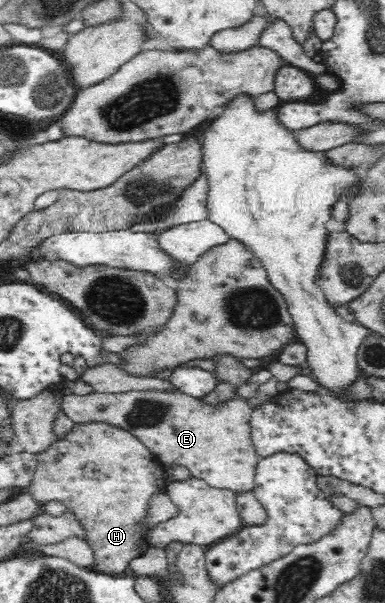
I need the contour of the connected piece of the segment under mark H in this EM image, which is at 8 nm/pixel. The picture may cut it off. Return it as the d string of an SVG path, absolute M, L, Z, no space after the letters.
M86 420L81 423L74 423L73 427L66 432L62 437L53 440L42 453L36 454L36 464L32 473L31 481L26 485L28 493L35 498L43 506L47 503L58 503L65 507L66 511L70 514L72 519L76 521L76 525L80 527L82 535L91 546L94 553L94 567L93 571L101 572L105 575L123 576L130 573L132 569L132 562L140 558L145 551L145 543L149 540L149 531L153 530L155 524L151 523L149 517L152 515L152 499L156 495L163 495L167 493L167 486L171 481L168 479L167 467L161 463L146 445L136 436L133 432L127 431L115 424L105 422L105 420Z

